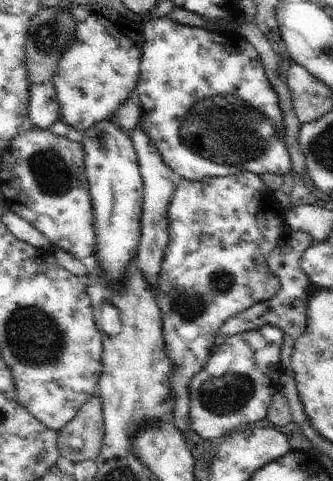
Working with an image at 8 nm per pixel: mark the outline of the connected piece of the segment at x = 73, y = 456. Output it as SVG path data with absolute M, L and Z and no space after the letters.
M96 393L58 432L57 447L61 455L75 465L87 460L95 461L103 447L104 437L103 408Z

